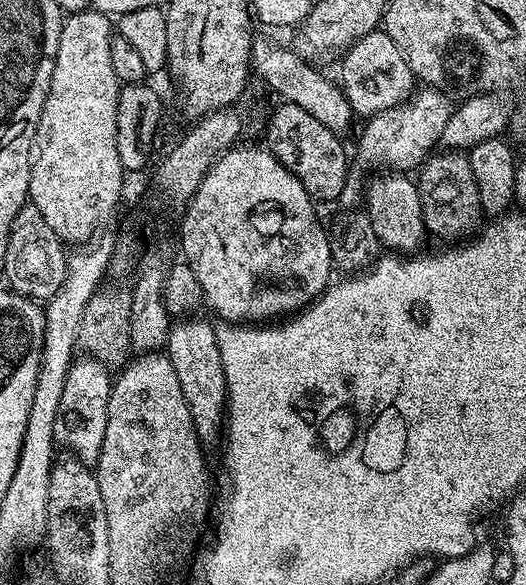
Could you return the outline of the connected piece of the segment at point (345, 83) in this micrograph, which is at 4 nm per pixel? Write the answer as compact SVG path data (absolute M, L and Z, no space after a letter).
M382 29L360 37L342 56L341 86L356 116L370 117L385 109L393 109L411 98L417 87L415 74L409 69L401 49Z

